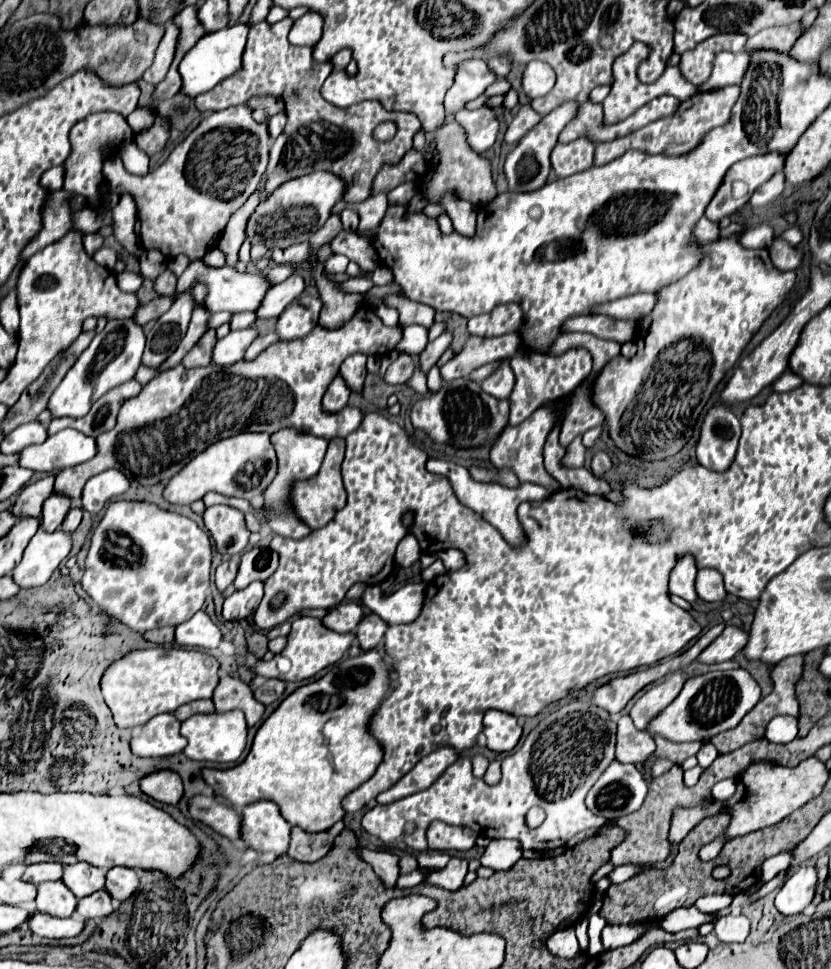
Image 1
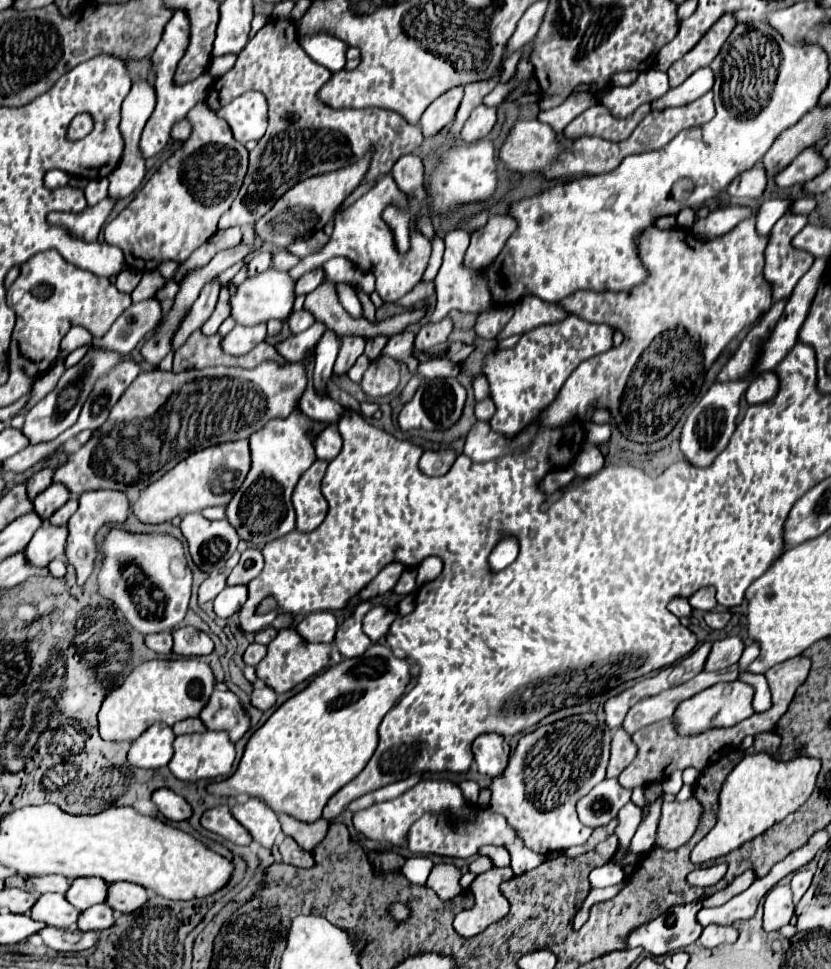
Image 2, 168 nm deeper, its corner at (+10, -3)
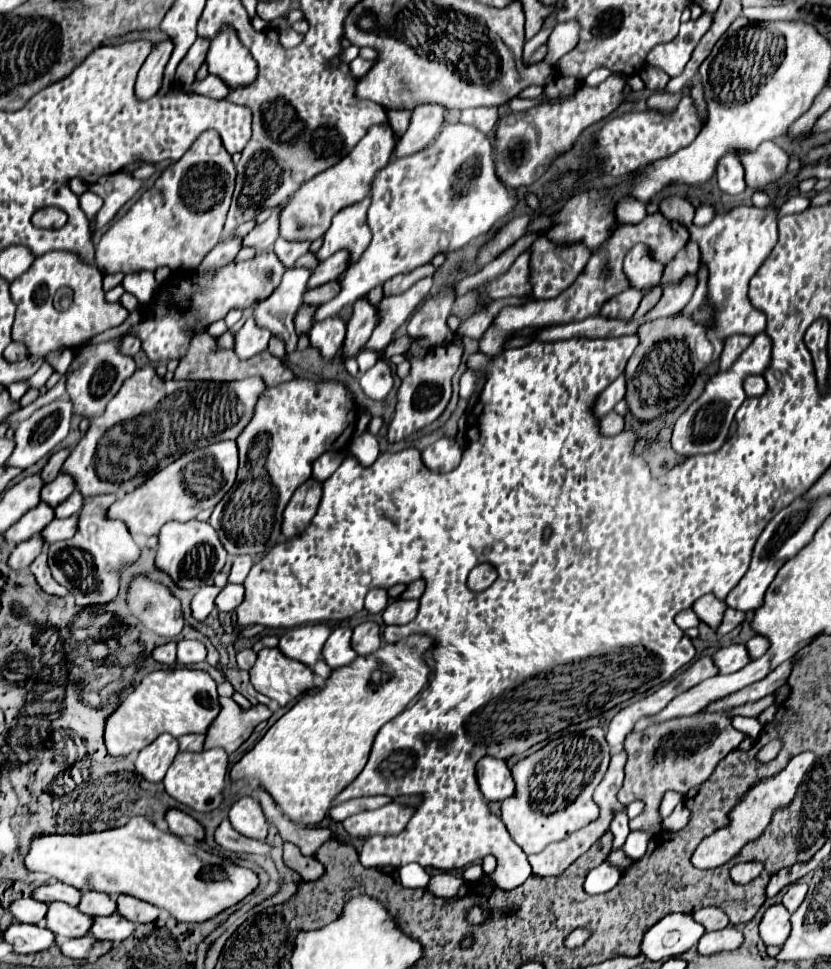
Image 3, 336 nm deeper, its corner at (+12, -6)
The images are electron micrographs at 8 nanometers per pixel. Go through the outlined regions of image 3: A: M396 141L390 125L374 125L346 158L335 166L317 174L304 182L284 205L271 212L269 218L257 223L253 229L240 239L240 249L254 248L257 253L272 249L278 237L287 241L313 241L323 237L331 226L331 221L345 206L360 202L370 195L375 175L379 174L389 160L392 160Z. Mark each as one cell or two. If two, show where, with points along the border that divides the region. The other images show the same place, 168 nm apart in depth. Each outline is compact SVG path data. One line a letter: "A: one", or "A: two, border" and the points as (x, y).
A: two, border (280, 207), (277, 214), (278, 236)

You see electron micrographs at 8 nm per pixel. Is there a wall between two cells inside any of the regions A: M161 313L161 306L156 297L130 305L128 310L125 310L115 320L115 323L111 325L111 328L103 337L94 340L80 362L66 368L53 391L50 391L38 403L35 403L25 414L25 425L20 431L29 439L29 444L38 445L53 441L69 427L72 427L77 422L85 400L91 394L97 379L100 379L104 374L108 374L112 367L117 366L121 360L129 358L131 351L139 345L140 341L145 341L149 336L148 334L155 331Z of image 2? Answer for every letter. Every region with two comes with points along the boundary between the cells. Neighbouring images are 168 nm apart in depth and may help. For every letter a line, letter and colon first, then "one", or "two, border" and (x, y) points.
A: two, border (91, 347), (116, 351), (128, 357)

